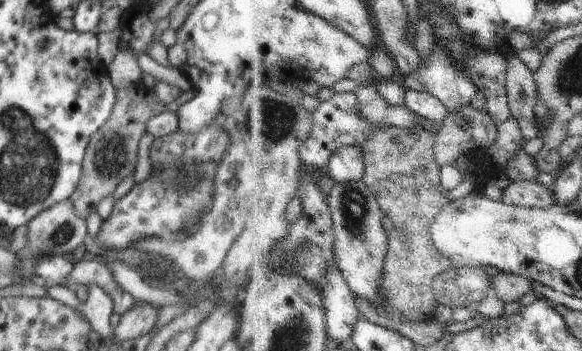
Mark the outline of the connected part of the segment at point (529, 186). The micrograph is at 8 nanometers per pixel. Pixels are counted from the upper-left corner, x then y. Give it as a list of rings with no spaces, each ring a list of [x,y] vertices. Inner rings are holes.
[[[518,181],[511,183],[504,192],[508,204],[524,207],[552,208],[556,205],[556,190],[536,181]]]

